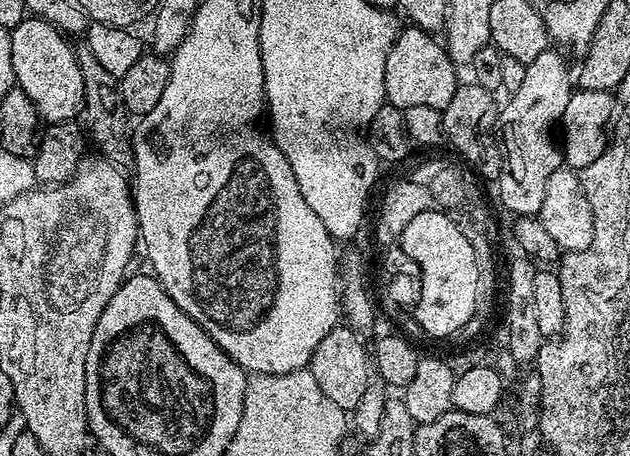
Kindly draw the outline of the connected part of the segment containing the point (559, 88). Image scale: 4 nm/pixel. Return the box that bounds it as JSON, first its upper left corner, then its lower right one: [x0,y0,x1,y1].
[497,50,573,218]

